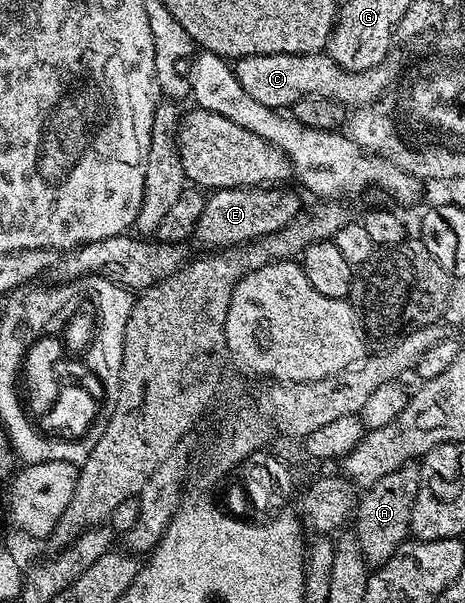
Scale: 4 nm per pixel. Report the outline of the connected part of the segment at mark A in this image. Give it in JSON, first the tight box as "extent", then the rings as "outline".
{"extent":[353,462,419,565],"outline":[[[412,462],[393,470],[393,474],[385,474],[385,478],[373,482],[373,486],[366,488],[358,497],[353,513],[353,535],[359,541],[363,559],[368,565],[383,564],[399,549],[400,544],[408,539],[411,531],[411,511],[417,498],[418,485],[419,464]]]}

